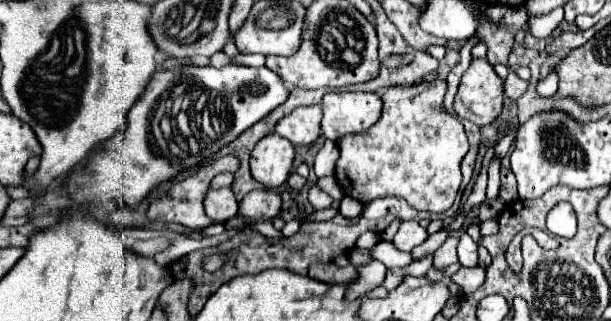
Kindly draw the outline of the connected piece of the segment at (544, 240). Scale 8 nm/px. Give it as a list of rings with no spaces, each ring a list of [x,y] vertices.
[[[526,228],[524,232],[526,232],[526,234],[532,234],[532,236],[538,240],[540,246],[544,246],[544,248],[556,248],[554,240],[552,240],[546,232],[542,232],[542,230],[538,230],[538,228]]]

